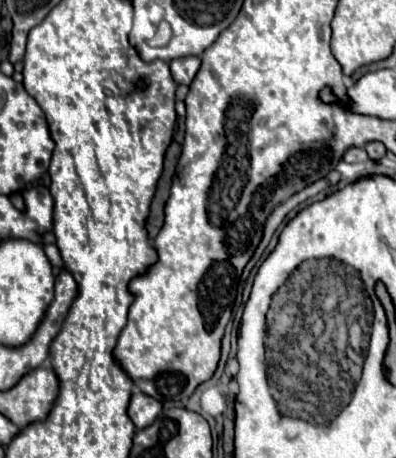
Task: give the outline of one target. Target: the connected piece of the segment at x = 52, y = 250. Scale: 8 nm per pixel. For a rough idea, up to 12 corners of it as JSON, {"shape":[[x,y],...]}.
{"shape":[[55,244],[44,251],[53,267],[63,267],[60,251]]}

